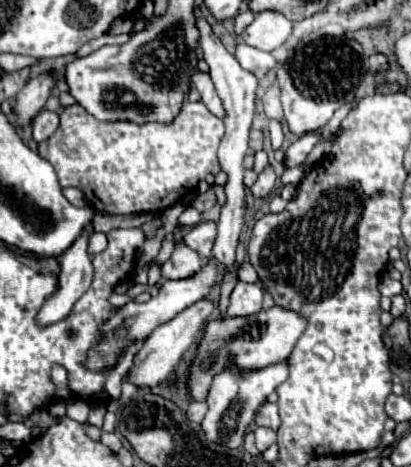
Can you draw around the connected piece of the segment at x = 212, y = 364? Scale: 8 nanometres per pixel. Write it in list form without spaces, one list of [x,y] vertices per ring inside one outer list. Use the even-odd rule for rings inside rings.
[[[272,306],[270,310],[262,310],[246,318],[210,320],[204,328],[204,336],[196,348],[196,354],[188,366],[186,388],[190,400],[206,400],[212,378],[230,366],[236,366],[242,372],[256,372],[272,364],[284,362],[304,330],[306,320],[300,314],[294,314],[292,310],[284,310],[280,306]]]

